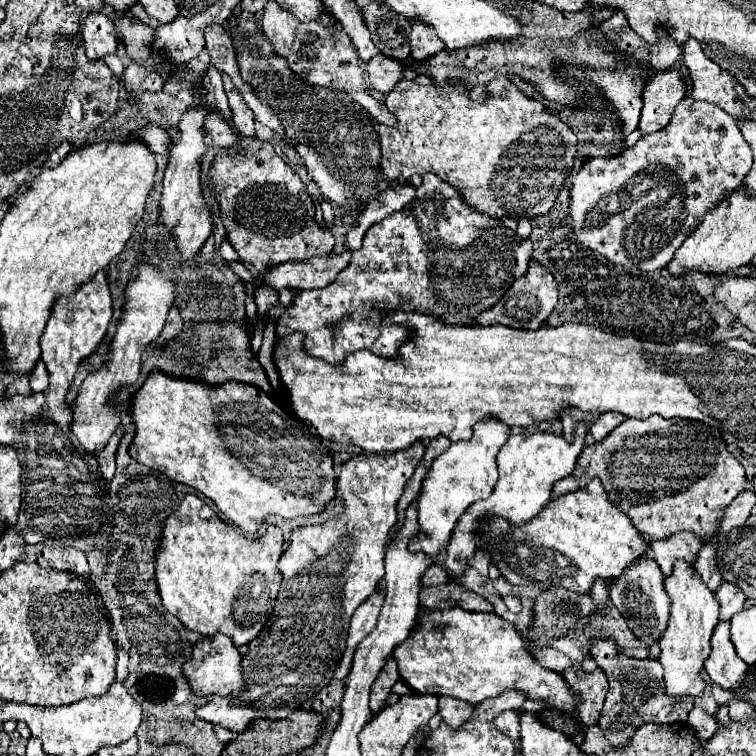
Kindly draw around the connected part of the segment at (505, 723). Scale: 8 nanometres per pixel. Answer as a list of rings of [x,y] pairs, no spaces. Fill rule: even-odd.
[[[508,710],[504,714],[500,714],[494,724],[500,728],[500,732],[504,732],[506,736],[510,736],[512,740],[518,740],[520,736],[520,724],[518,724],[518,714],[514,710]]]

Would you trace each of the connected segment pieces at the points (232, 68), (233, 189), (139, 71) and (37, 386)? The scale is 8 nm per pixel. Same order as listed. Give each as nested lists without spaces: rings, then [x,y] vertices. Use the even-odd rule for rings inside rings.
[[[210,24],[210,28],[204,30],[204,38],[206,38],[206,48],[208,48],[212,64],[220,72],[226,72],[232,80],[240,78],[240,70],[234,58],[234,48],[226,30],[218,24]]]
[[[246,140],[240,144],[242,152],[228,156],[218,152],[208,170],[208,200],[218,206],[218,214],[226,228],[226,236],[236,250],[240,262],[254,280],[270,274],[270,270],[284,262],[302,262],[314,256],[328,256],[334,248],[334,236],[330,230],[322,230],[314,220],[314,202],[306,192],[306,184],[292,172],[292,168],[274,152],[268,142]]]
[[[132,62],[124,70],[124,88],[128,94],[144,94],[144,92],[158,92],[164,86],[164,78],[158,76],[156,72],[150,72],[136,62]]]
[[[40,360],[36,364],[36,368],[32,370],[32,376],[30,376],[30,388],[32,392],[44,392],[48,388],[48,370],[44,366],[44,362]]]

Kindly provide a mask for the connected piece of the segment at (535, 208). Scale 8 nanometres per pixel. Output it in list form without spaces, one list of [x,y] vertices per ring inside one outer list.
[[[504,76],[488,84],[482,102],[472,102],[472,96],[468,96],[468,92],[460,92],[456,84],[422,86],[414,80],[404,80],[392,90],[392,94],[386,96],[386,106],[396,116],[398,126],[378,128],[378,140],[384,152],[380,162],[382,174],[388,180],[410,180],[412,174],[422,176],[426,172],[434,172],[442,180],[456,186],[472,208],[478,212],[488,212],[494,218],[520,220],[546,214],[574,168],[576,134],[572,128],[562,122],[552,106],[522,94]]]

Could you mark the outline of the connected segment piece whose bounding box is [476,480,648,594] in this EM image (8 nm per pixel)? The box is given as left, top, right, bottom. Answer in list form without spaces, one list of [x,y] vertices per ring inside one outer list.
[[[592,480],[586,488],[550,500],[538,516],[524,522],[520,528],[512,528],[512,524],[508,524],[500,516],[488,516],[476,524],[476,538],[480,540],[480,552],[486,554],[486,558],[500,570],[500,576],[504,576],[510,584],[536,588],[564,586],[578,594],[586,594],[596,578],[606,578],[608,582],[612,582],[628,564],[632,564],[648,550],[642,534],[632,528],[630,518],[614,504],[610,504],[600,480]]]

